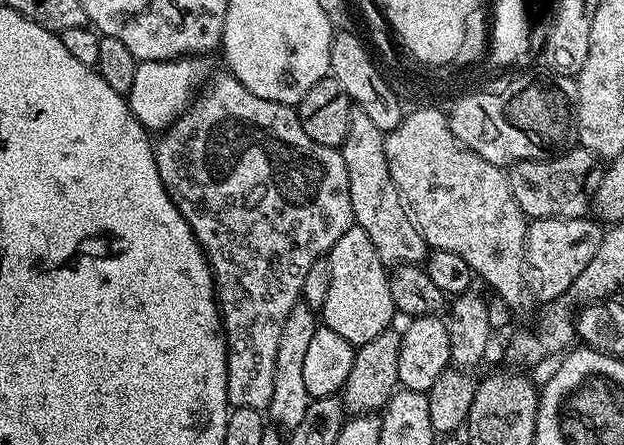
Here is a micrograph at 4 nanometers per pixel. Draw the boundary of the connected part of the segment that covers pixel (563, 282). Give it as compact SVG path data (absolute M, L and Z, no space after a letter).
M583 217L576 219L533 219L528 224L528 236L526 237L526 249L524 257L530 268L530 283L536 286L536 295L543 301L551 301L567 296L570 285L574 285L574 277L590 265L590 257L598 253L598 245L602 245L605 228L595 218Z

